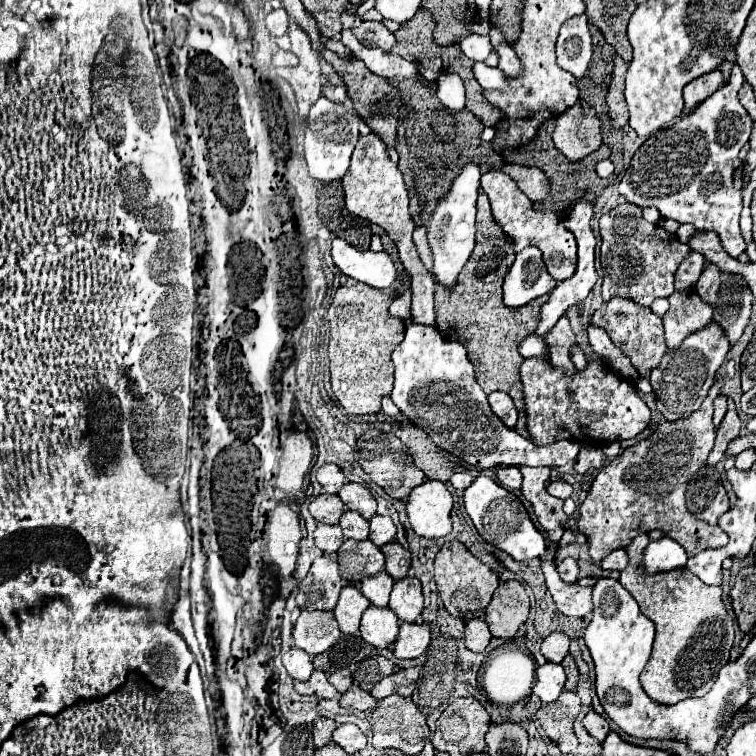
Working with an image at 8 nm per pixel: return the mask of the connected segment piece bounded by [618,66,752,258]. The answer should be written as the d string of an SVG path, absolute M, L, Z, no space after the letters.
M734 66L730 82L720 88L714 96L706 98L692 114L680 118L674 126L660 130L650 136L632 156L630 168L618 184L618 192L632 204L640 208L654 206L660 210L662 218L672 218L680 224L694 224L698 230L712 230L720 236L724 250L738 258L746 250L744 238L740 234L740 210L742 210L742 162L738 158L740 148L748 142L752 134L752 120L738 100L738 90L744 84L744 76L738 66Z

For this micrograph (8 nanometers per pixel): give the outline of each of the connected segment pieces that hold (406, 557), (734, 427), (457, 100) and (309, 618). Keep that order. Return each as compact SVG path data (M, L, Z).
M390 542L390 544L382 546L380 550L386 556L386 572L394 580L406 578L406 574L410 570L410 552L398 542Z
M728 398L728 412L720 424L720 428L730 428L730 438L736 438L740 434L740 428L742 428L742 422L736 414L736 406L734 406L734 400Z
M442 74L438 80L438 98L446 108L451 108L451 104L464 104L464 88L462 80L456 74Z
M304 610L294 624L294 644L310 656L326 652L340 638L340 630L332 612L308 612Z

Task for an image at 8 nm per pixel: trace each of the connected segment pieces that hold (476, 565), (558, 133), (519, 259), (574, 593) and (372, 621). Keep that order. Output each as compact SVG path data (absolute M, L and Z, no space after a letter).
M452 540L452 542L446 542L436 554L434 572L436 572L434 580L438 584L438 594L444 602L444 608L454 618L462 618L462 620L484 618L484 610L490 604L494 590L498 588L498 574L494 570L490 570L476 556L472 556L462 542Z
M584 100L568 108L558 116L558 126L554 130L556 148L572 162L586 158L590 152L598 150L602 144L600 120L592 106Z
M526 246L524 254L516 254L516 262L510 268L510 276L504 282L504 300L510 308L524 306L548 290L552 290L558 282L548 274L546 264L542 262L542 252L538 246Z
M552 544L548 546L548 558L542 562L542 572L546 576L546 586L548 586L548 592L552 594L554 602L556 602L556 608L564 614L564 616L586 616L592 612L592 600L590 600L590 594L592 594L592 588L582 588L580 584L566 584L560 576L558 576L558 570L556 566L550 564L550 558L552 558Z
M370 606L362 614L362 624L360 624L360 636L364 638L366 644L374 648L390 648L394 646L398 638L398 616L390 608L376 608Z

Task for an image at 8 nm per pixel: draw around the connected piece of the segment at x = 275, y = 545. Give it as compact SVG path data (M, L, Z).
M278 504L278 508L274 510L266 530L266 538L272 562L278 566L284 580L292 580L300 548L298 544L302 540L302 530L298 514L288 504Z

